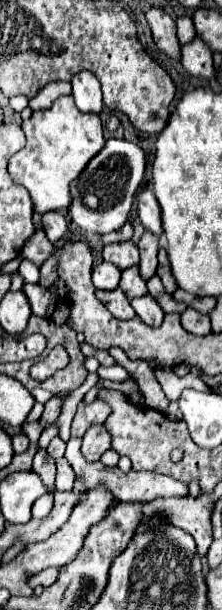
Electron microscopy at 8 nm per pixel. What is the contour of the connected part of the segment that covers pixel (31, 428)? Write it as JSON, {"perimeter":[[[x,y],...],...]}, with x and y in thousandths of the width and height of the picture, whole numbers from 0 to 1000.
{"perimeter":[[[144,690],[144,693],[117,693],[117,697],[99,700],[99,707],[108,707],[108,713],[117,713],[144,726],[171,726],[171,716],[180,716],[180,710],[189,710],[198,703],[180,700],[180,690]]]}

